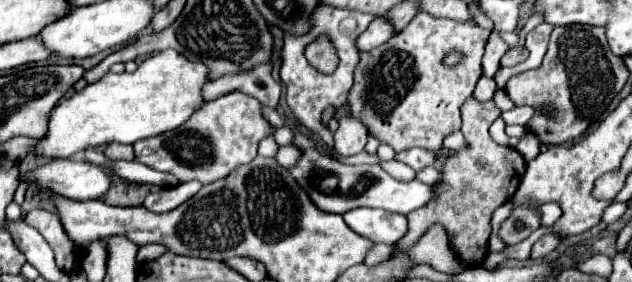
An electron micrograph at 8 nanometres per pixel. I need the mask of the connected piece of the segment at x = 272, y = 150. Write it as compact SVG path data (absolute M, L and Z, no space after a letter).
M271 136L263 138L263 142L259 144L259 154L263 154L263 156L275 156L277 150L279 150L279 144Z

